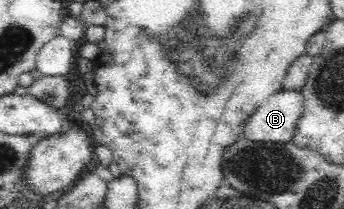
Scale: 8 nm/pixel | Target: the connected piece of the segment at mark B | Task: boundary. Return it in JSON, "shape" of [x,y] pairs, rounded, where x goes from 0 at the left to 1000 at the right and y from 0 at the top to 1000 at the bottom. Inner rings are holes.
{"shape":[[[820,426],[741,512],[712,589],[703,660],[738,679],[846,679],[881,526],[878,445]]]}

